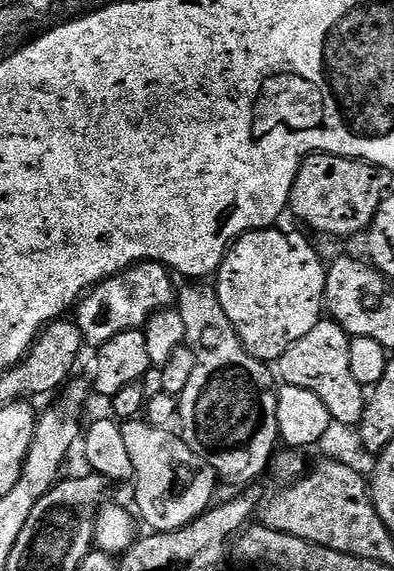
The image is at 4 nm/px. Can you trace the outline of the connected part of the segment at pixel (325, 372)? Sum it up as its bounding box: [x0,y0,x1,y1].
[273,320,365,427]

